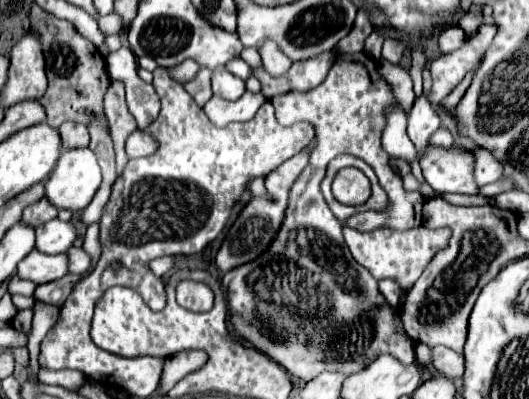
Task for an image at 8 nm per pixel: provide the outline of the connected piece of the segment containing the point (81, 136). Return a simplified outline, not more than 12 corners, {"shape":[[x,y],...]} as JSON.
{"shape":[[64,122],[64,148],[82,148],[90,142],[86,124]]}

